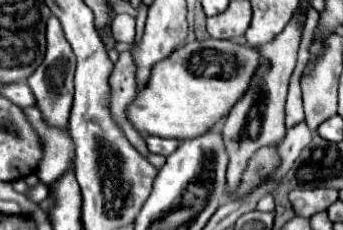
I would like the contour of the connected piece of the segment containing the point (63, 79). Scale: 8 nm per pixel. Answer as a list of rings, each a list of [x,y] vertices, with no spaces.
[[[49,17],[47,21],[47,53],[41,67],[29,77],[29,85],[35,93],[37,107],[49,119],[49,123],[57,123],[57,127],[65,127],[69,119],[69,107],[73,103],[73,73],[75,73],[75,55],[71,51],[69,41],[65,39],[63,27],[57,17]]]

